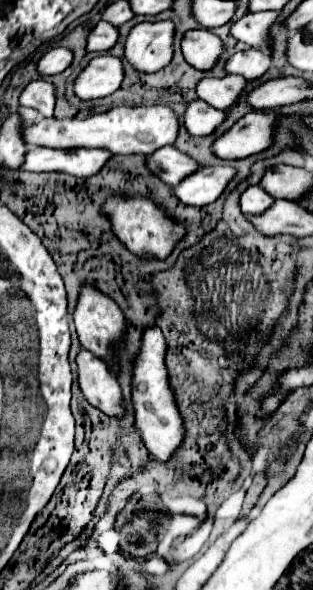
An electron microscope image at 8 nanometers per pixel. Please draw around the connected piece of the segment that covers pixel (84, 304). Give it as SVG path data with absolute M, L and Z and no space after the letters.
M80 286L80 300L76 302L74 310L74 326L80 344L98 358L102 358L110 366L110 370L116 372L116 362L110 356L110 346L122 336L124 328L124 314L116 306L116 302L112 302L112 298L108 298L106 294L100 294L100 290L92 290L92 286Z

